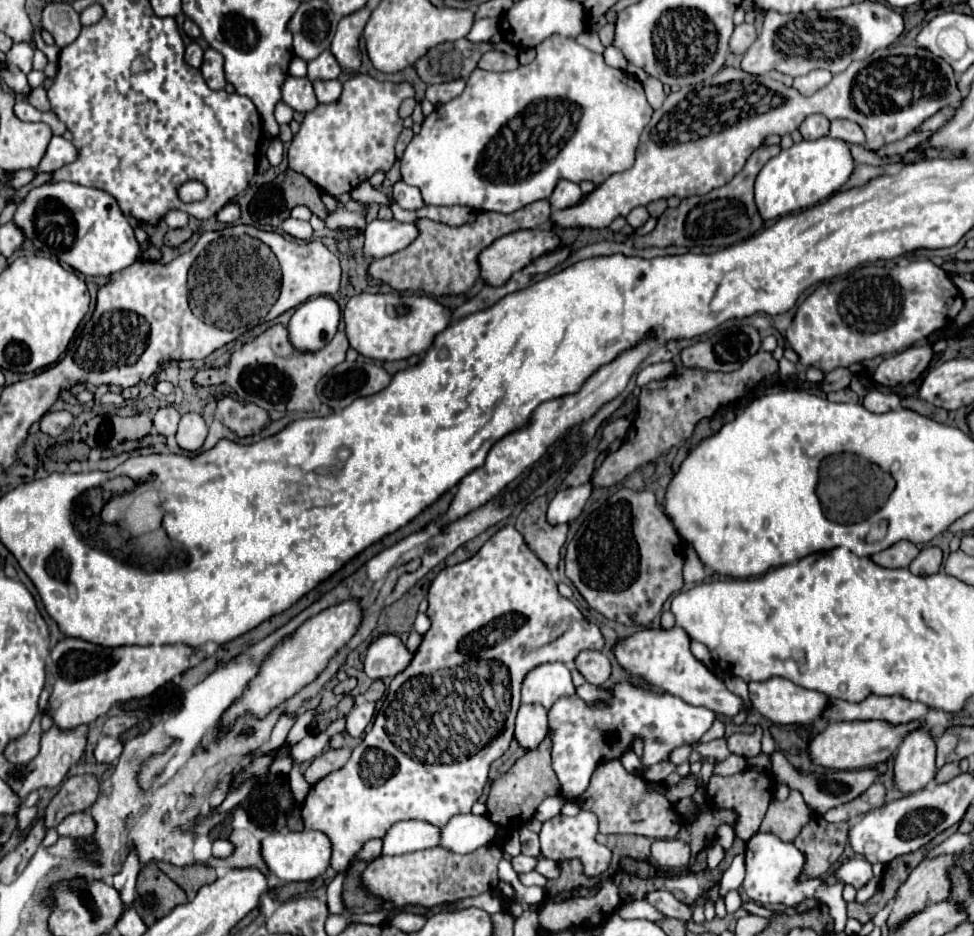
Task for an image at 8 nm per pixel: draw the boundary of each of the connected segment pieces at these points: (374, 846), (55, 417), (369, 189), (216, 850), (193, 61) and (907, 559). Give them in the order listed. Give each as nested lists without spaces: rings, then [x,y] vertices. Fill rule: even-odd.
[[[370,839],[362,845],[362,849],[356,853],[358,861],[372,861],[374,857],[378,857],[382,853],[382,839]]]
[[[56,411],[56,413],[48,413],[42,417],[40,421],[40,429],[42,433],[50,435],[50,437],[58,437],[64,433],[66,427],[70,427],[74,421],[74,415],[70,411]]]
[[[364,181],[362,185],[358,185],[352,193],[350,193],[350,197],[352,197],[352,201],[358,201],[358,203],[374,203],[374,201],[378,201],[380,205],[384,203],[384,205],[388,205],[390,203],[390,199],[384,195],[384,193],[380,193],[380,191],[376,191],[368,181]]]
[[[218,839],[212,845],[212,855],[214,857],[228,857],[232,851],[234,851],[234,845],[230,845],[230,841],[226,841],[226,839]]]
[[[190,43],[190,45],[186,47],[184,61],[186,61],[188,65],[192,65],[192,67],[200,67],[200,63],[202,63],[202,49],[200,49],[198,43]]]
[[[900,541],[876,555],[872,555],[872,561],[880,567],[908,567],[912,559],[920,553],[920,549],[910,541]]]

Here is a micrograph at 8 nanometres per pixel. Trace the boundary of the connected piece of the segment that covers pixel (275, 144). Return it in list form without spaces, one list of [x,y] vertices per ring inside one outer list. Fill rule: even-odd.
[[[274,139],[270,141],[270,147],[266,151],[266,157],[270,161],[270,165],[278,165],[282,161],[282,155],[284,155],[284,147],[282,147],[282,141],[280,139]]]

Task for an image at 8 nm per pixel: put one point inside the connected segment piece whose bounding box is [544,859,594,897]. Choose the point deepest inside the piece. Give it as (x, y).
(572, 876)

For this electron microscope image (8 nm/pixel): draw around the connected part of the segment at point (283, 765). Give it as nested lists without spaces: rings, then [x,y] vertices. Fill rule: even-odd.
[[[288,756],[284,759],[276,760],[271,769],[272,775],[288,774],[292,768],[292,757]]]

